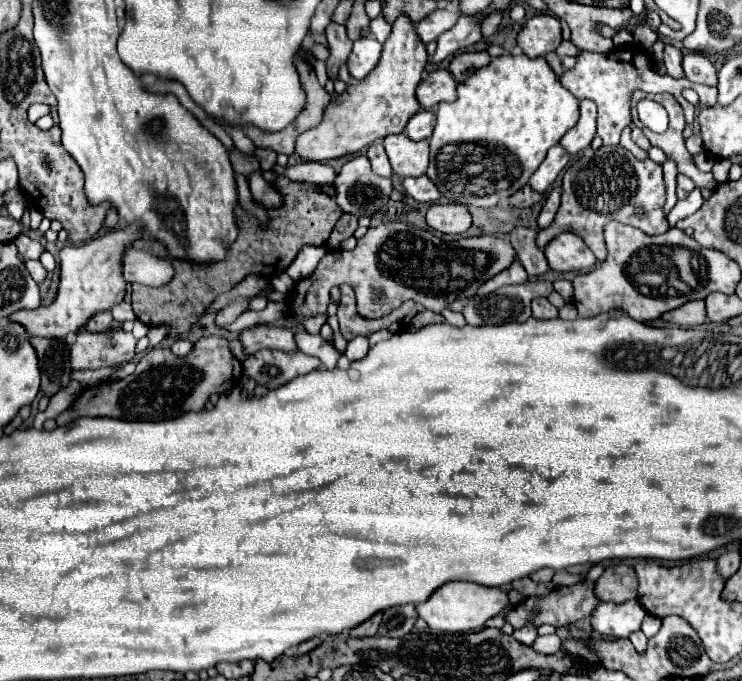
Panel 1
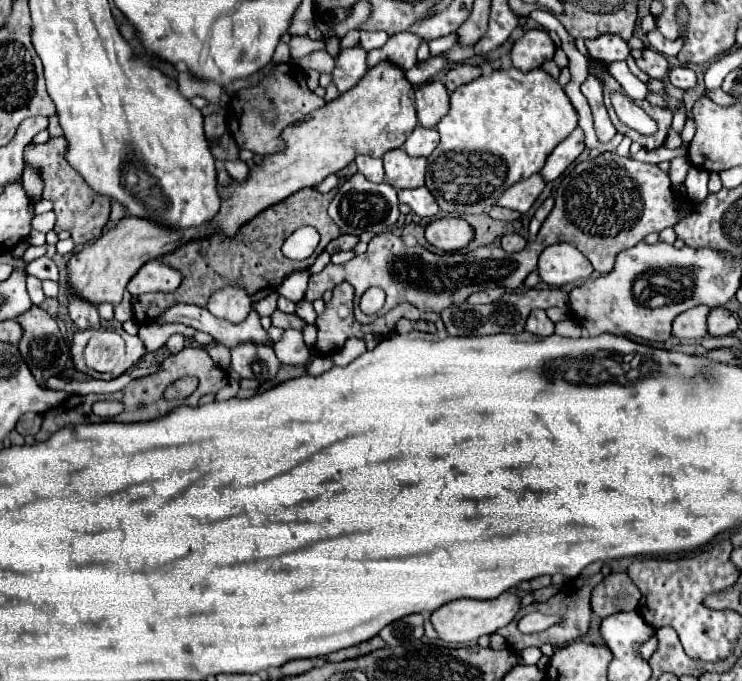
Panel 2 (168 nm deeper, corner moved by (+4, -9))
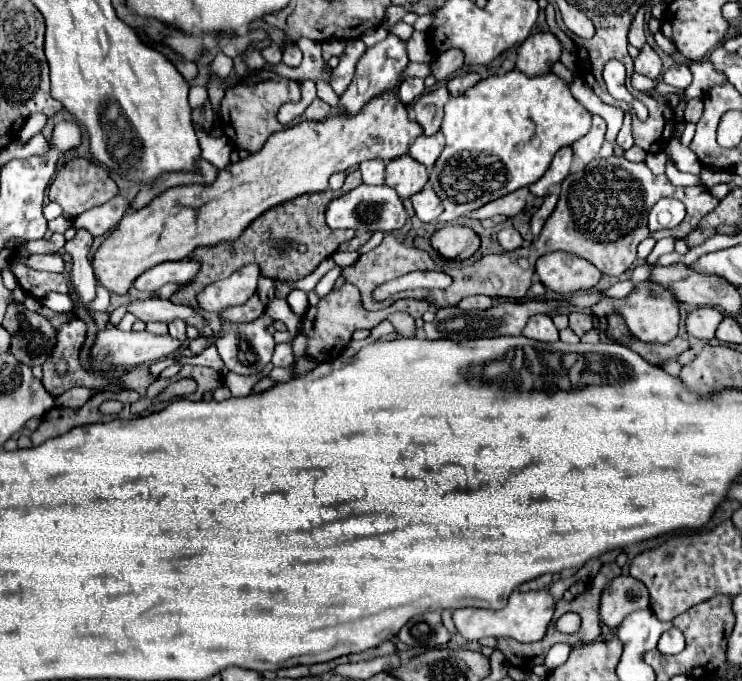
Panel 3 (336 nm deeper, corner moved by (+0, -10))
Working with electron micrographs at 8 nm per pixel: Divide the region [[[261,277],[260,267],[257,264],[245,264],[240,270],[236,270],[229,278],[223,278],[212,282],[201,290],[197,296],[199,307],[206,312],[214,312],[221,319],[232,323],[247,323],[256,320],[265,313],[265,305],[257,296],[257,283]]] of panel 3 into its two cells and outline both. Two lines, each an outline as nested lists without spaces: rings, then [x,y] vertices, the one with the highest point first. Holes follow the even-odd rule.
[[[245,264],[229,278],[212,282],[197,296],[199,307],[206,312],[220,315],[223,310],[242,306],[257,293],[257,283],[261,277],[257,264]]]
[[[254,293],[244,305],[223,310],[219,316],[223,321],[247,323],[256,320],[262,313],[265,313],[265,305],[260,301],[257,293]]]

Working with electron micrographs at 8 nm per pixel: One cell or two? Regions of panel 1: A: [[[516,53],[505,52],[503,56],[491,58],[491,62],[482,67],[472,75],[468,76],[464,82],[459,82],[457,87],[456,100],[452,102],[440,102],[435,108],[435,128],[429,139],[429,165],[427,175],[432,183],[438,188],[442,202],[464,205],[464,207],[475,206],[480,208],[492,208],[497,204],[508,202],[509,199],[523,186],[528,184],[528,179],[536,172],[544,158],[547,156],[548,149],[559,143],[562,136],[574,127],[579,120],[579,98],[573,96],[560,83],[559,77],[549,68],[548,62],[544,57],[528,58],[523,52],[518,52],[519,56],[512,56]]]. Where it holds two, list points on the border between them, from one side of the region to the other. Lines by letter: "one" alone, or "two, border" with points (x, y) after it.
A: one

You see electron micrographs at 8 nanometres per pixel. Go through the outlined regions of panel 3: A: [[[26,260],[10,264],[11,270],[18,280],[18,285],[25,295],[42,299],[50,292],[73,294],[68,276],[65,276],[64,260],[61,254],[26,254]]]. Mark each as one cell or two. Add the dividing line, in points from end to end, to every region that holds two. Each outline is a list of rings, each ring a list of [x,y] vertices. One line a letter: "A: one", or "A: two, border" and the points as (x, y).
A: two, border (23, 261), (28, 267), (38, 270), (56, 271), (63, 274)

